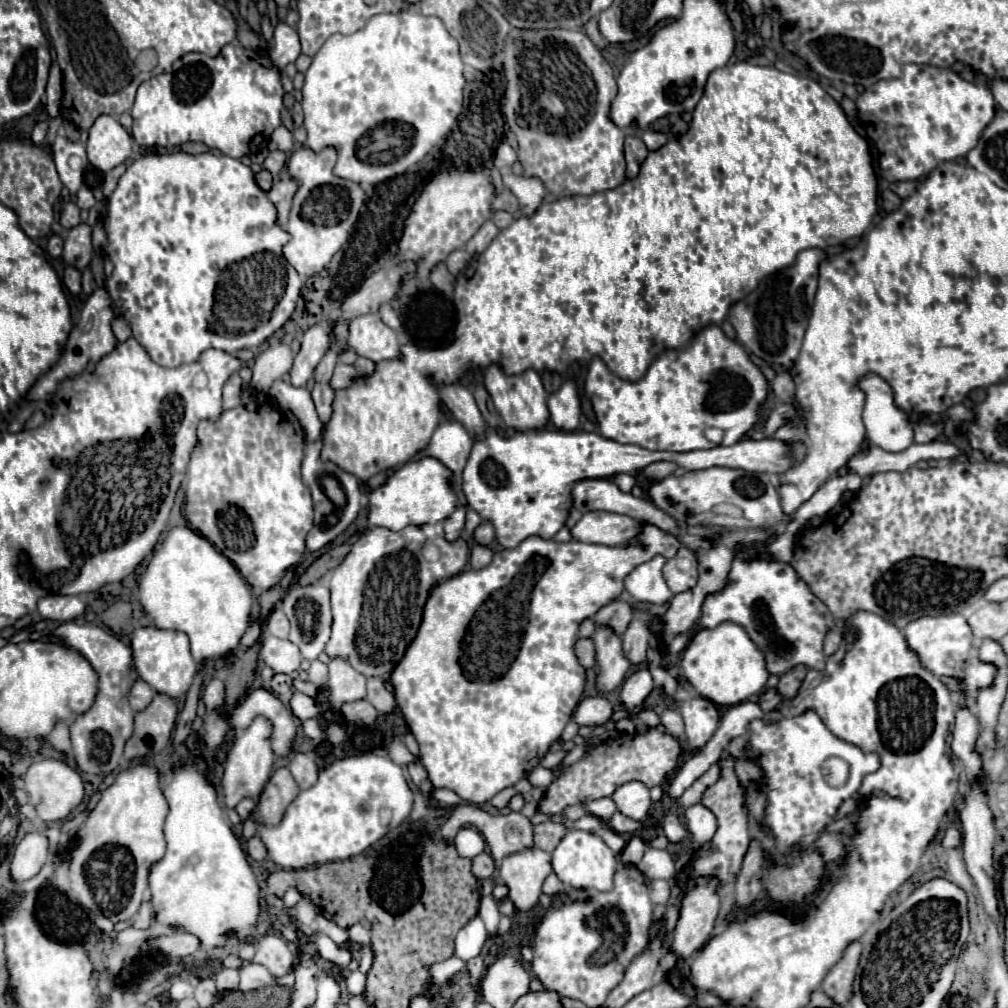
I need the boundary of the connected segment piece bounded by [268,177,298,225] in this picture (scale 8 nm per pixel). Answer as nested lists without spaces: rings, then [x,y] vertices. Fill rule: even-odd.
[[[280,177],[272,189],[268,191],[268,197],[274,201],[278,209],[278,223],[284,225],[288,221],[288,213],[292,207],[292,197],[298,191],[298,181],[294,177]]]

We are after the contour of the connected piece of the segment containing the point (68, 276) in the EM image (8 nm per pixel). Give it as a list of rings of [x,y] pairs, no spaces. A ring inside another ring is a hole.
[[[66,267],[64,269],[64,285],[68,287],[68,291],[72,293],[72,295],[76,295],[76,293],[80,293],[80,271],[76,269],[76,267]]]

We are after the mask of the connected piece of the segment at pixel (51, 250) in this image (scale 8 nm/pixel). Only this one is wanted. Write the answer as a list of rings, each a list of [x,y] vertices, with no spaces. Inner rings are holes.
[[[56,233],[50,235],[50,239],[48,239],[48,255],[52,259],[56,259],[56,257],[62,255],[62,247],[64,247],[64,237],[56,235]]]

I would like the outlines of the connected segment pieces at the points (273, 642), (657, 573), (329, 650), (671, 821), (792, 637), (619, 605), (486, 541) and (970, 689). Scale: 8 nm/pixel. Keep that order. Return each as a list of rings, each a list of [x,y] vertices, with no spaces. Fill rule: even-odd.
[[[266,635],[262,641],[262,651],[260,651],[260,659],[272,667],[276,673],[294,673],[300,669],[300,649],[286,639],[278,639],[274,635]]]
[[[654,557],[650,561],[638,565],[624,579],[626,593],[634,601],[646,601],[646,603],[654,603],[654,605],[664,605],[672,597],[666,581],[662,577],[662,565],[664,563],[666,563],[666,559]]]
[[[442,523],[438,525],[422,525],[422,529],[402,529],[398,533],[390,533],[390,529],[372,527],[366,535],[362,535],[330,577],[328,577],[328,589],[330,589],[330,605],[332,605],[332,633],[324,647],[326,655],[330,659],[342,657],[348,661],[358,673],[364,677],[380,677],[388,679],[394,667],[404,657],[404,651],[412,643],[420,621],[422,621],[422,609],[426,603],[426,593],[432,589],[434,583],[440,579],[448,579],[458,575],[464,565],[468,563],[470,549],[468,543],[460,537],[458,541],[450,543],[444,539]]]
[[[668,813],[662,821],[662,833],[672,841],[672,843],[678,843],[686,837],[686,829],[682,825],[682,821],[678,819],[678,815],[674,813]]]
[[[734,557],[728,571],[728,585],[720,593],[710,593],[702,605],[700,625],[714,629],[724,621],[740,625],[764,655],[770,675],[784,675],[796,665],[824,669],[824,637],[836,627],[834,615],[810,591],[790,563],[772,557]]]
[[[622,599],[612,601],[610,605],[602,607],[602,609],[594,615],[594,621],[596,621],[598,625],[610,627],[616,635],[622,635],[622,633],[626,631],[630,619],[632,619],[632,605],[630,605],[628,601],[622,601]]]
[[[482,521],[476,529],[474,529],[474,541],[478,545],[490,545],[494,541],[494,527],[488,521]]]
[[[970,657],[970,659],[964,663],[962,679],[960,679],[960,683],[958,683],[960,693],[970,695],[970,693],[974,693],[974,691],[978,691],[978,689],[992,687],[996,675],[998,675],[998,669],[996,669],[994,663],[982,661],[982,659],[978,659],[978,657]]]

